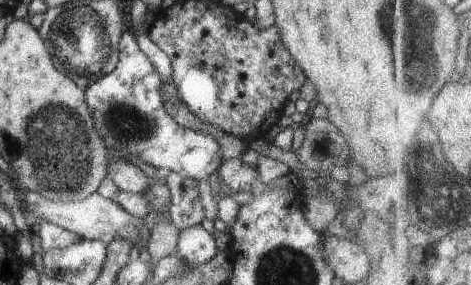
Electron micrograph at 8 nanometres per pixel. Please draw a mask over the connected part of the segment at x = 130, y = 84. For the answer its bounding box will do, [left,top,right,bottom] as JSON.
[85,33,221,182]

